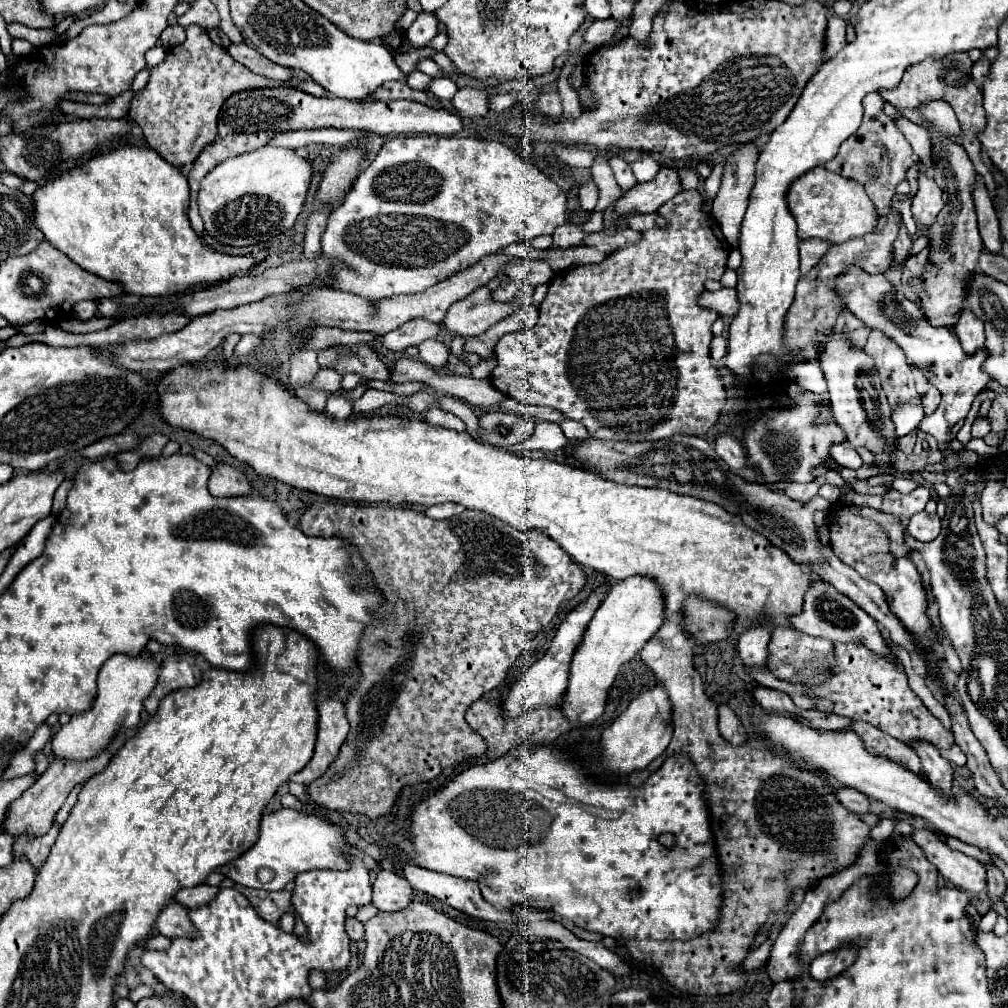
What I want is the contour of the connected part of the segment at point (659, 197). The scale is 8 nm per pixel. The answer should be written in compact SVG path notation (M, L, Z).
M661 166L659 174L643 184L633 186L621 200L615 202L617 216L627 212L655 212L661 204L671 200L683 190L679 170L671 166Z

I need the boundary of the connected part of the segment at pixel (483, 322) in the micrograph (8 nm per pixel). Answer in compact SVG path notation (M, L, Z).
M481 286L475 292L471 292L465 300L459 300L457 304L453 304L443 322L449 334L453 336L479 336L489 326L509 316L515 308L531 304L531 294L533 294L533 288L523 292L521 304L515 304L515 302L497 304L491 300L491 290L487 286Z

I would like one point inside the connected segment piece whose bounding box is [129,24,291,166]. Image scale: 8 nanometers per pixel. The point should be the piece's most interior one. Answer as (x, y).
(177, 110)

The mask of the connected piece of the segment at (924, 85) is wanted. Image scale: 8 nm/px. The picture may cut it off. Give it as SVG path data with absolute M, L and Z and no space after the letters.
M967 54L947 56L945 60L923 60L921 64L913 64L913 66L909 66L905 70L905 76L903 76L901 84L897 88L893 88L893 92L883 92L881 96L889 104L893 104L899 110L901 116L909 118L915 124L921 124L921 116L915 114L917 104L923 104L925 100L931 100L931 98L943 98L943 100L947 100L953 106L953 110L957 114L957 120L961 124L961 130L963 130L961 138L957 138L957 140L961 140L963 148L967 150L971 162L975 164L977 174L981 174L985 178L987 192L993 198L997 184L995 184L995 180L993 180L987 164L983 164L983 160L981 160L981 144L977 140L979 132L987 126L987 116L985 116L985 110L983 110L981 90L977 88L977 84L973 84L973 80L969 76L971 68L973 68L973 62L971 62L971 58Z

